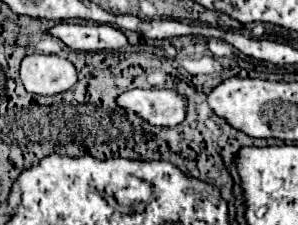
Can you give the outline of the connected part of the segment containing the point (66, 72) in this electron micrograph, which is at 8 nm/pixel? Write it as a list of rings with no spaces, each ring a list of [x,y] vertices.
[[[30,54],[20,64],[20,78],[32,94],[58,94],[76,84],[76,68],[56,54]]]

